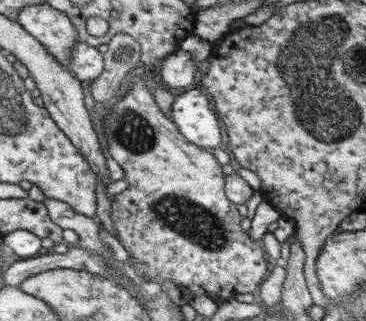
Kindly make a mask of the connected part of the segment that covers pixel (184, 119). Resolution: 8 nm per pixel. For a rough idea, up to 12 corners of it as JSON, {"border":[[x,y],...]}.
{"border":[[204,91],[173,97],[169,119],[202,148],[221,141],[218,117]]}

